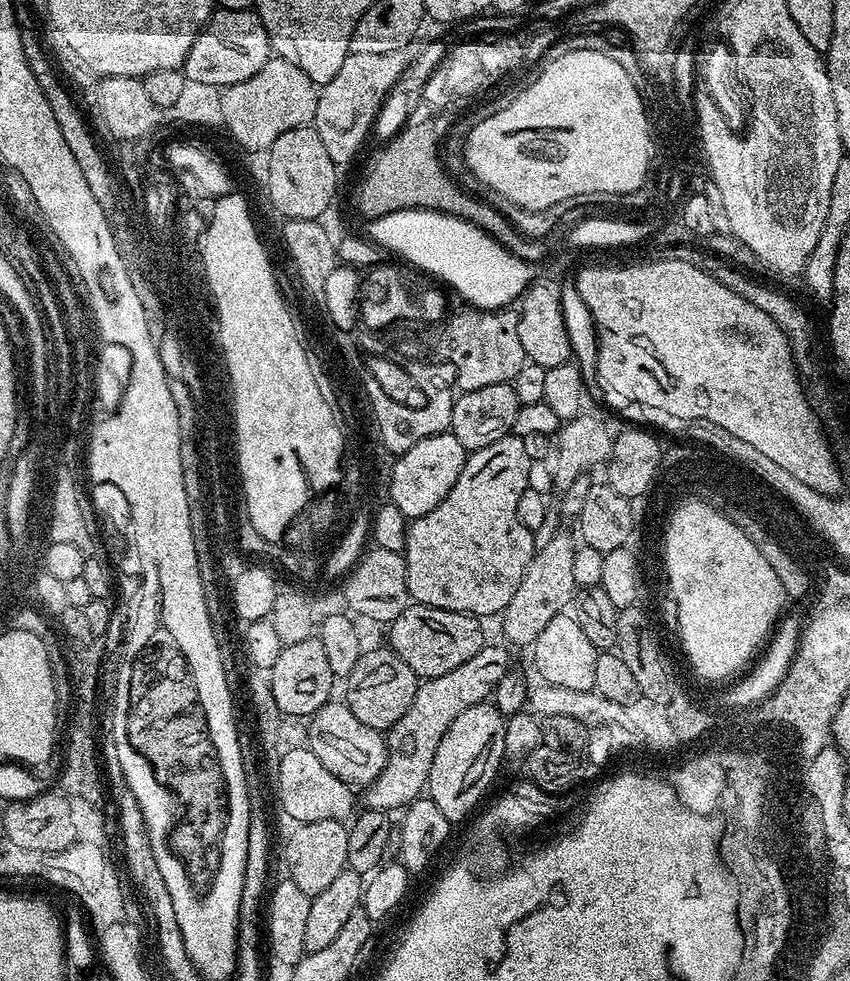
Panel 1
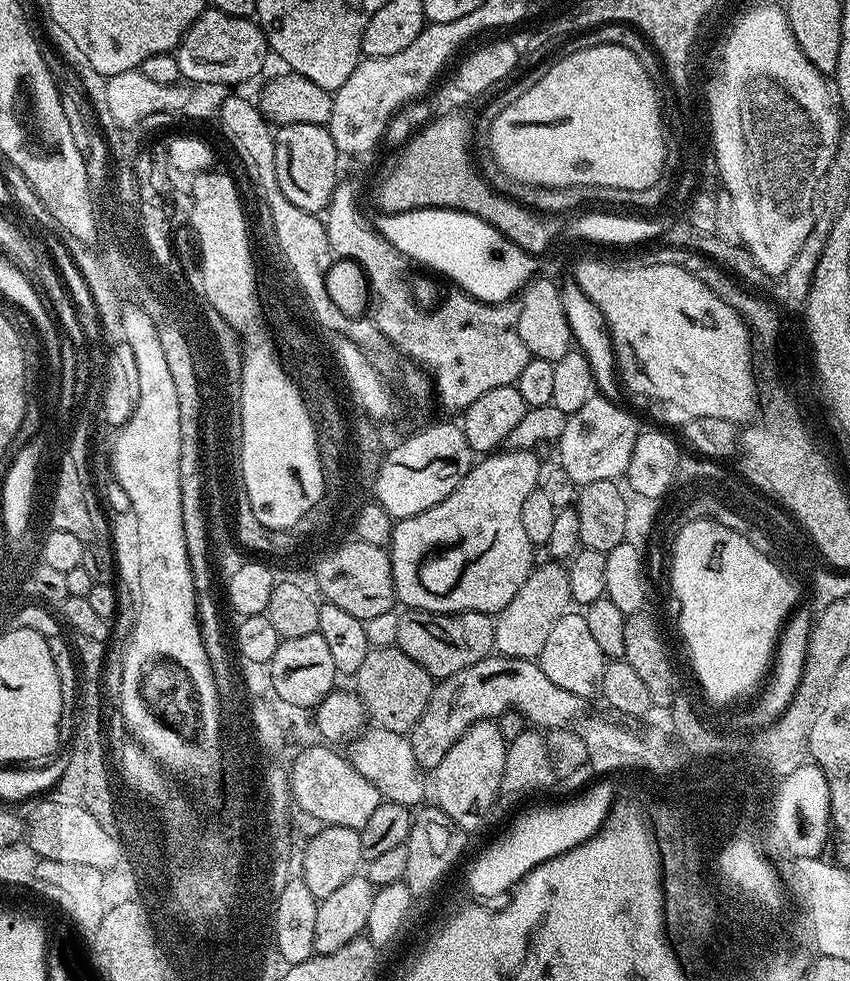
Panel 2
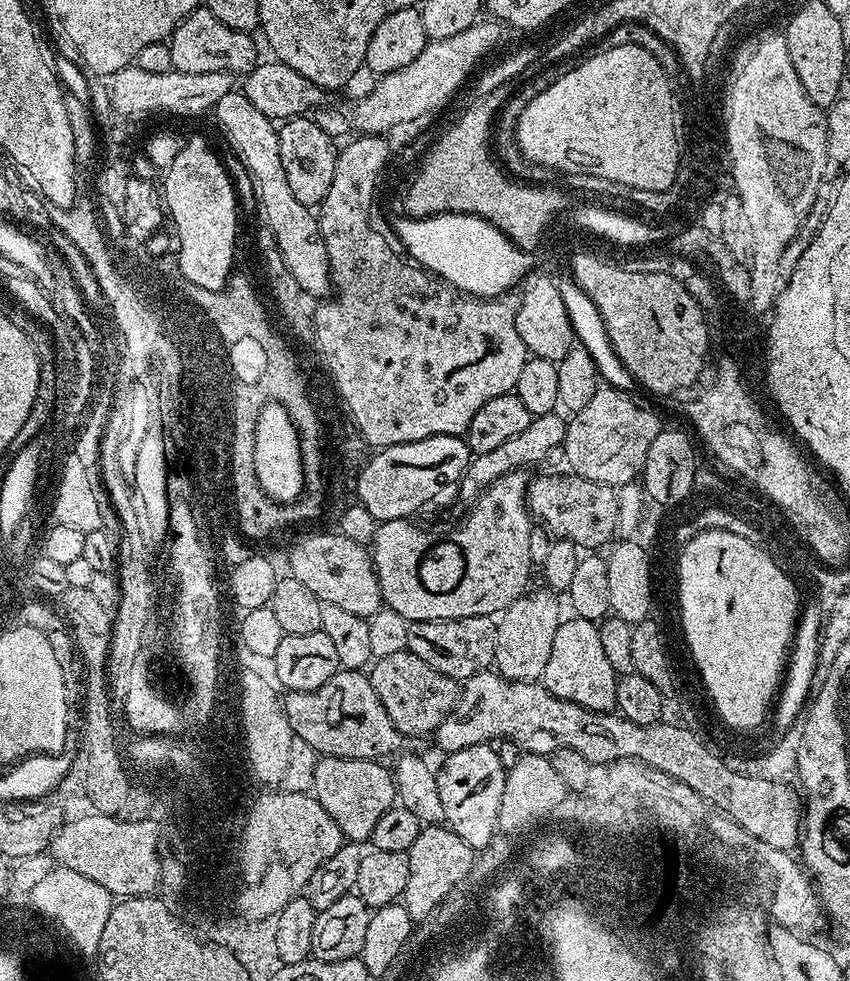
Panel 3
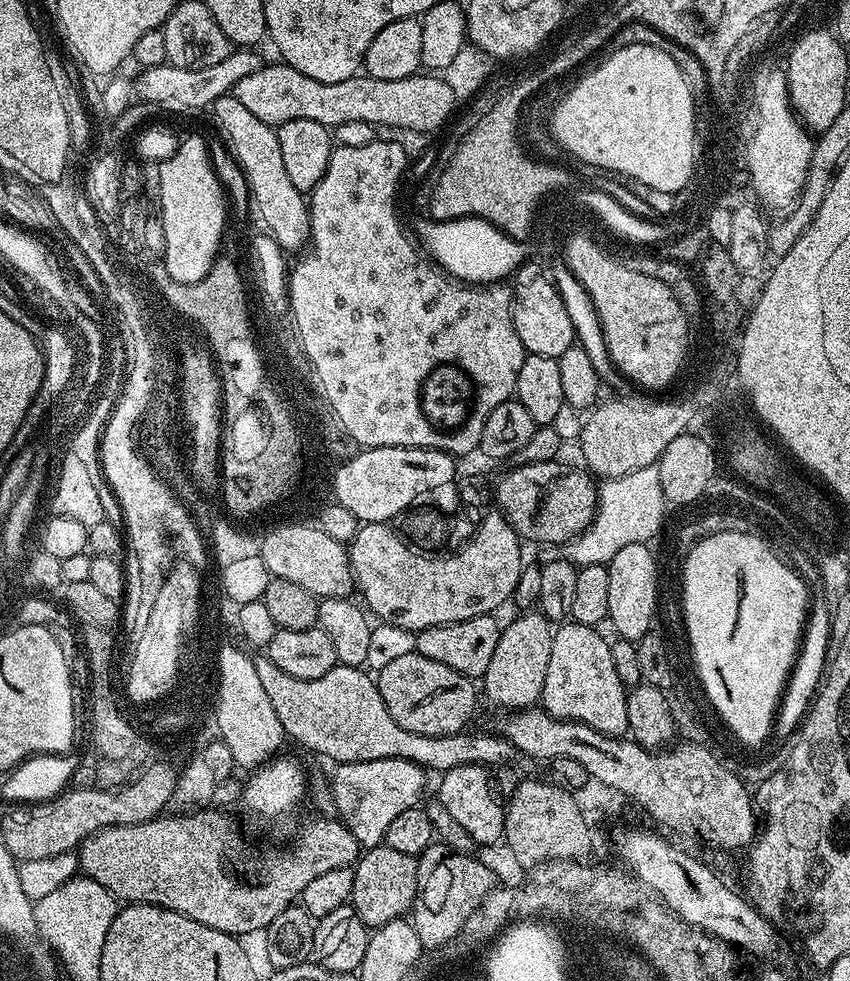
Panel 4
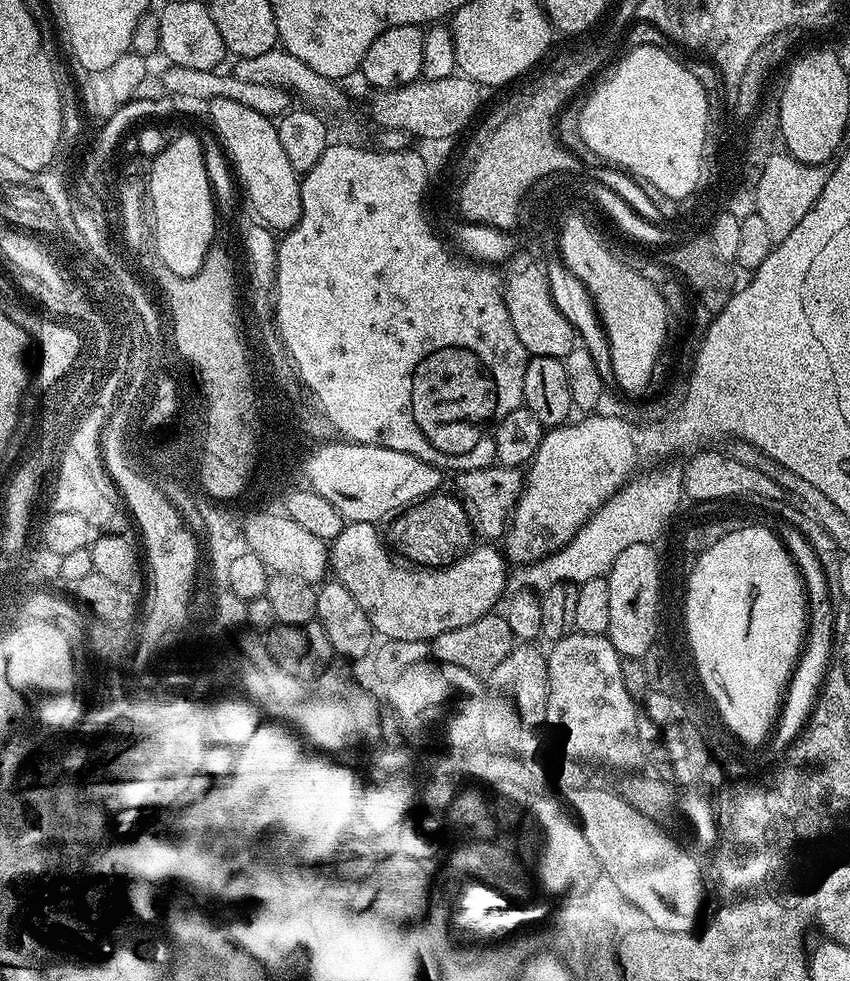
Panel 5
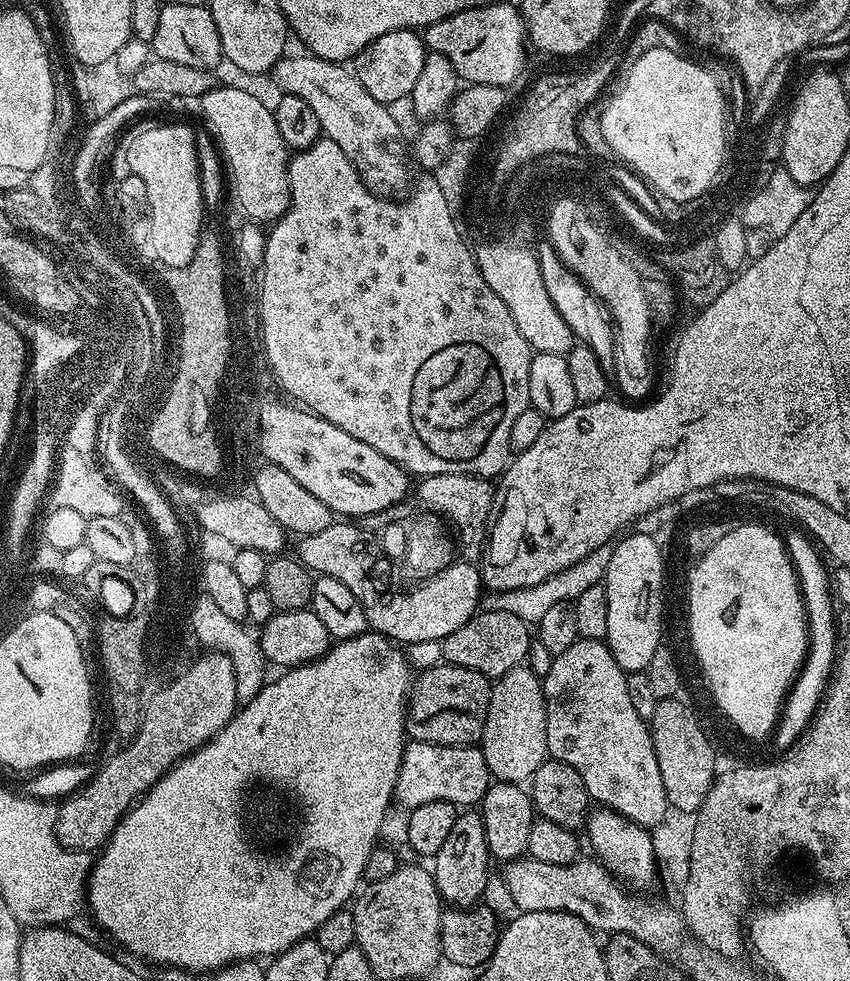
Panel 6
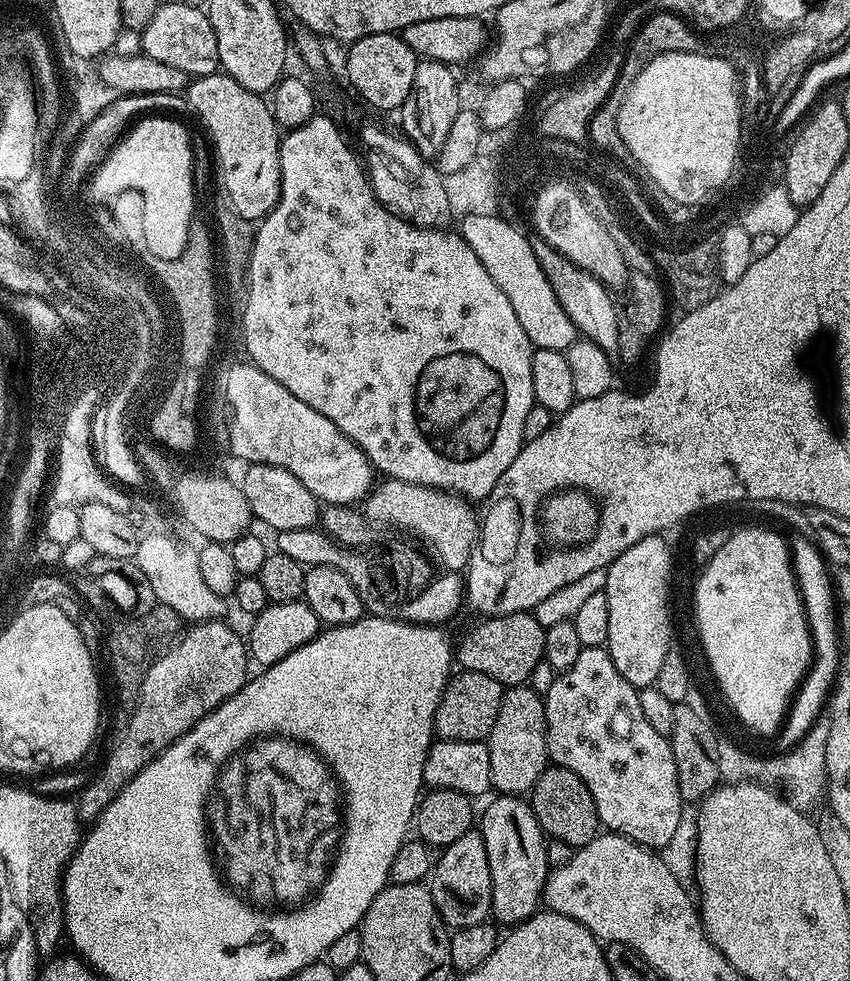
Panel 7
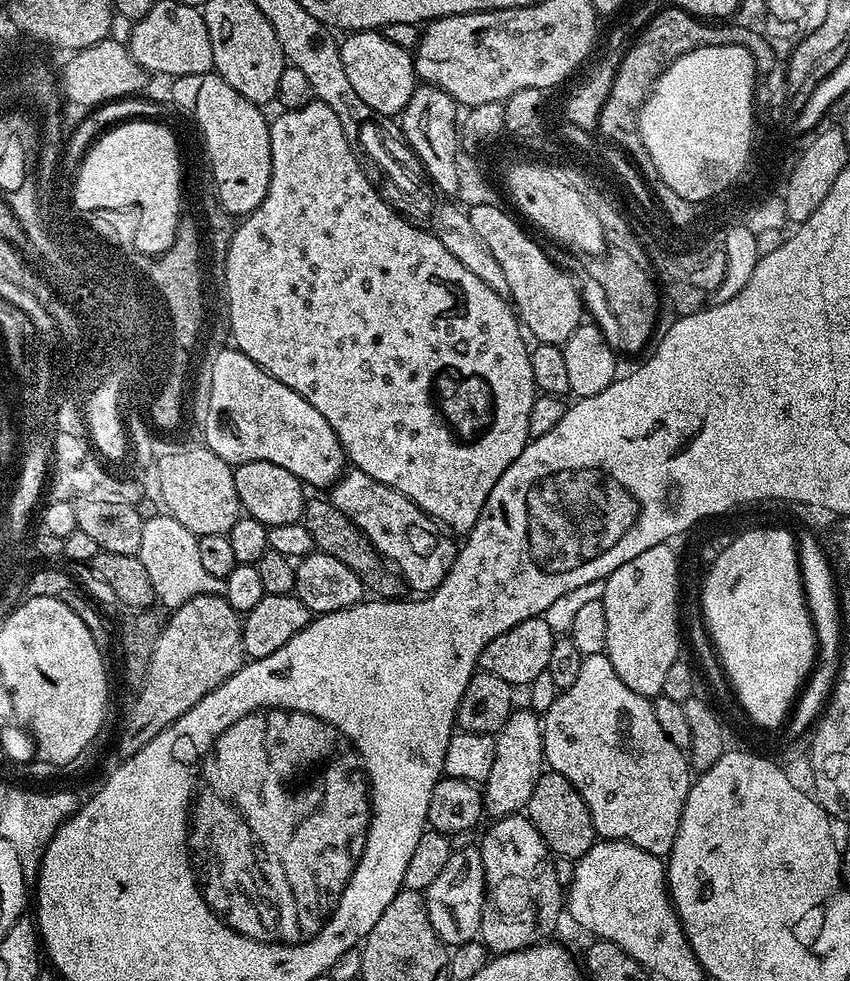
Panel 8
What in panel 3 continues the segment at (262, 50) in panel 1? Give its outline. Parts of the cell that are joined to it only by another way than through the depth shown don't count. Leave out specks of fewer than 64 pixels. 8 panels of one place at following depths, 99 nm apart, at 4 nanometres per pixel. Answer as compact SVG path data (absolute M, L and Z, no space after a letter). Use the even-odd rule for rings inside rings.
M206 7L196 8L172 32L167 41L170 46L170 58L173 69L186 74L202 74L203 72L231 72L247 74L256 67L256 44L253 37L242 30L230 30L226 22L218 22L214 14Z

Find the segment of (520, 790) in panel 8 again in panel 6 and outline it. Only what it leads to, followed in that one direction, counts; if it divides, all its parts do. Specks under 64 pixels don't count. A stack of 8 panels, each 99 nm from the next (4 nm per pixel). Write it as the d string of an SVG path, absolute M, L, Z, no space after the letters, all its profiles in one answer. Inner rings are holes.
M521 666L510 670L492 684L478 747L486 758L489 773L497 781L510 784L519 785L531 781L538 766L549 759L544 686L541 677L534 675L529 667Z

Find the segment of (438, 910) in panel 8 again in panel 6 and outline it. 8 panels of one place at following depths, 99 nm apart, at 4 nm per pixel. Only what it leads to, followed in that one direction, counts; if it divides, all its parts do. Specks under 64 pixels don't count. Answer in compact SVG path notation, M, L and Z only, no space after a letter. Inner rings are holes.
M464 810L457 815L442 850L434 858L434 875L441 901L456 910L468 910L481 903L480 895L488 888L488 860L490 853L481 813Z

